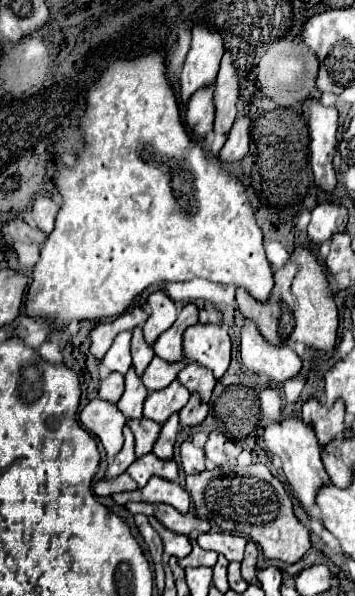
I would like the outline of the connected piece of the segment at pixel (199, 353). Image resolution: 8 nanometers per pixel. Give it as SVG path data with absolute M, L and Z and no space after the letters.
M196 323L188 331L184 331L184 355L190 361L196 361L196 363L208 367L214 373L214 377L220 379L226 373L228 365L230 365L230 335L220 325Z

